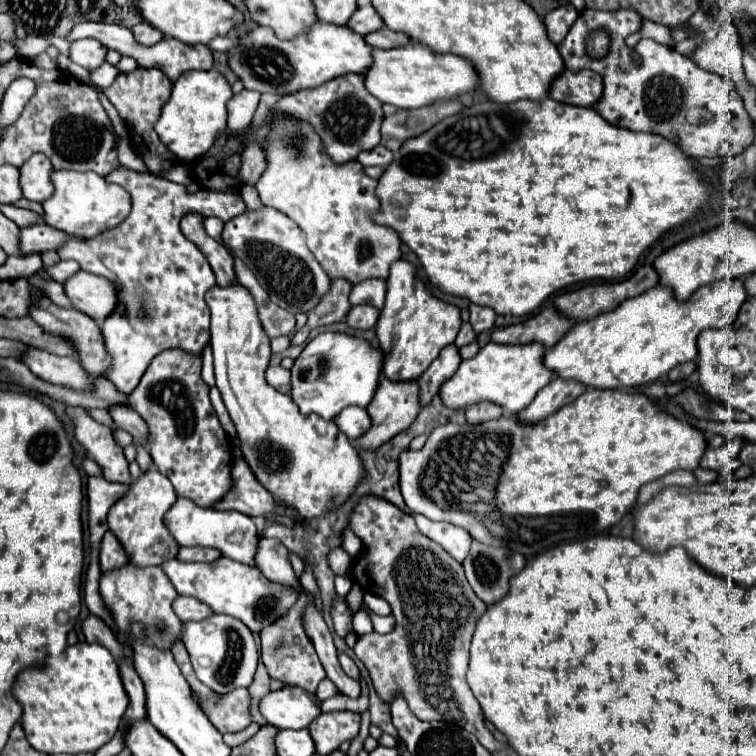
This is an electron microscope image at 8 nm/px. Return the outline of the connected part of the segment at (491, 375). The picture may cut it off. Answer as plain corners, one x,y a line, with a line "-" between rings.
488,343
472,359
460,363
458,371
440,387
440,399
448,409
464,409
482,401
496,403
508,413
518,413
532,403
538,391
550,383
552,371
542,365
544,347
540,343
530,345
498,345

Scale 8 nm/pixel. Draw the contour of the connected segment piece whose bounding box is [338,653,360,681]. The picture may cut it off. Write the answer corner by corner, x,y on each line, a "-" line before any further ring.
338,653
338,661
340,661
340,665
342,665
342,669
350,675
350,677
354,677
354,679
358,679
360,681
360,669
356,667
356,663
346,655
346,653

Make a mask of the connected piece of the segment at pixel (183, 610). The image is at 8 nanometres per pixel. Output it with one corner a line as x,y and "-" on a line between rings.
178,597
174,601
174,611
184,623
186,621
202,621
202,619
214,615
214,611
210,607
206,607
202,601
198,601
196,597

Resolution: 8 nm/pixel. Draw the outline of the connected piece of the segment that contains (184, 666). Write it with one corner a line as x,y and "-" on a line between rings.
176,645
172,649
172,653
174,653
174,659
176,659
182,675
186,677
186,681
200,695
200,705
202,705
204,713
208,715
210,723
220,733
242,731
252,723
248,689
234,689
234,691
220,697
194,677
194,669
190,665
190,657
188,657
184,645

